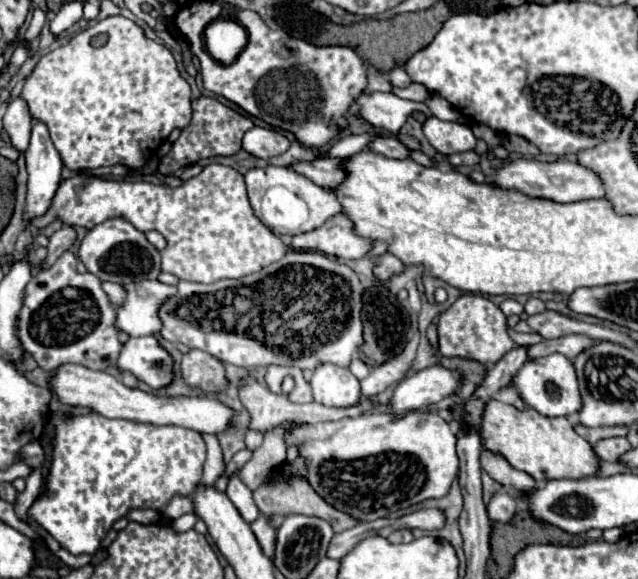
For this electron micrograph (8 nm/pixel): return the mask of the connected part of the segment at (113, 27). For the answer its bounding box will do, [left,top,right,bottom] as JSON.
[20,16,192,172]

